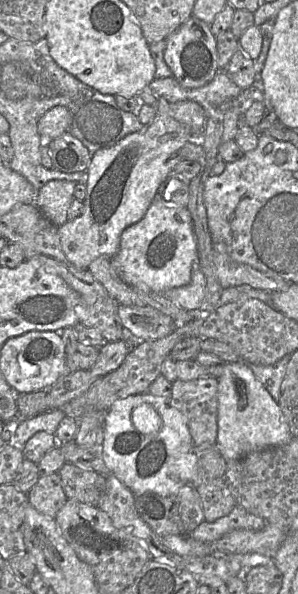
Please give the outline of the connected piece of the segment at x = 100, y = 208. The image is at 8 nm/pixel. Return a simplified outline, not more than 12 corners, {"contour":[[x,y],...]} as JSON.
{"contour":[[157,96],[149,125],[92,154],[84,212],[58,228],[87,270],[117,253],[193,135]]}

